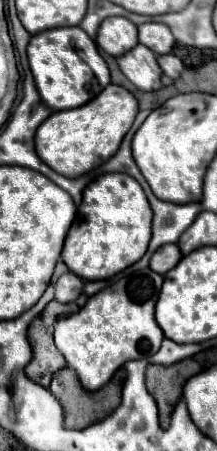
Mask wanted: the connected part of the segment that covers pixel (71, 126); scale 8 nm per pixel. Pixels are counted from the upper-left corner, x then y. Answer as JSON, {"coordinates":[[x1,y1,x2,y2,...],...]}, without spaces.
{"coordinates":[[107,85,97,97,93,97,85,105,51,113,35,133,37,155,53,171,65,177,79,177,115,155,121,139,133,125,137,111,137,99,127,89,119,85]]}

